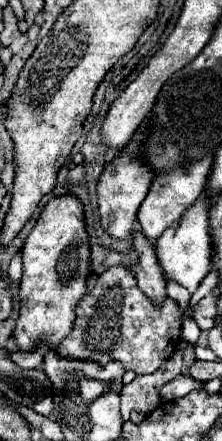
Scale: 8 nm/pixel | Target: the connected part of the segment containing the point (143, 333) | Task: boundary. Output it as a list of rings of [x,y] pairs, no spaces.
[[[110,267],[108,271],[104,271],[98,277],[94,289],[80,299],[80,303],[76,307],[74,329],[60,343],[58,353],[66,359],[94,361],[98,365],[106,365],[110,361],[120,361],[126,371],[134,371],[136,375],[144,375],[144,373],[156,371],[164,363],[164,359],[168,359],[176,351],[176,345],[180,343],[180,339],[182,339],[180,305],[176,301],[172,301],[170,297],[166,297],[160,305],[154,305],[152,299],[148,299],[140,291],[140,287],[136,285],[136,277],[132,275],[132,271],[128,271],[124,267]]]

